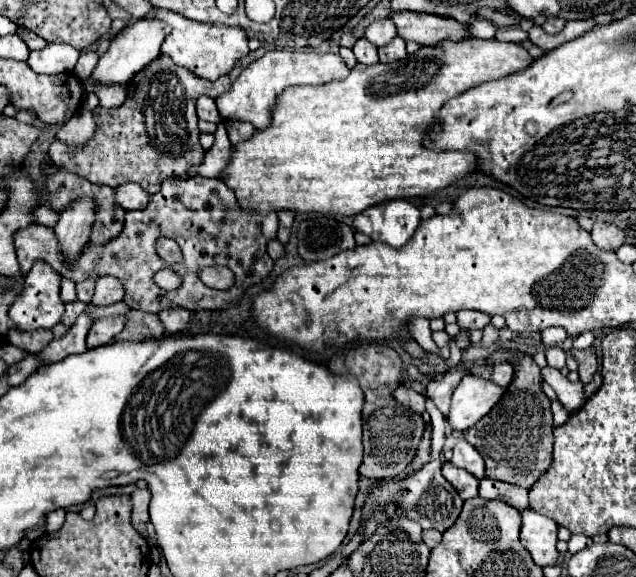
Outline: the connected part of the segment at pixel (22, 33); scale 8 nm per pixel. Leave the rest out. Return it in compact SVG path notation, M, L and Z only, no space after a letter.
M18 28L16 34L26 42L26 46L28 46L30 50L38 50L38 48L44 48L44 46L46 46L46 42L44 42L40 36L36 36L34 32L30 32L30 30L26 30L26 28Z

